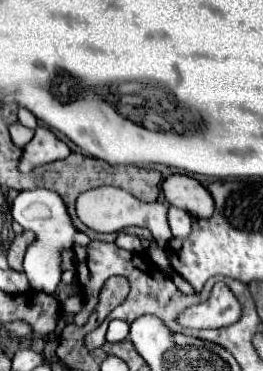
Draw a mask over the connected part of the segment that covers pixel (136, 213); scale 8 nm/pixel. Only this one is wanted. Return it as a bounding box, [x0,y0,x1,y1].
[76,186,172,246]

